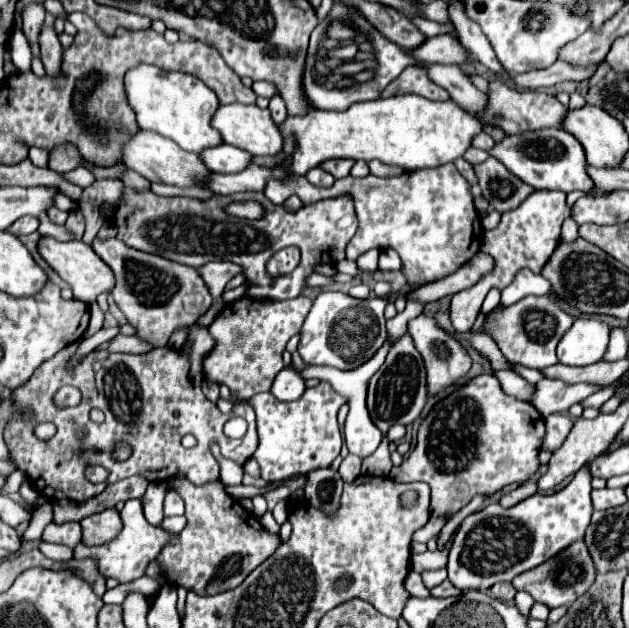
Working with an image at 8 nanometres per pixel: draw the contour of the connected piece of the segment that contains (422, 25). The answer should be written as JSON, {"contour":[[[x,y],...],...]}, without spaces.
{"contour":[[[409,17],[411,23],[415,23],[415,27],[425,35],[425,37],[433,37],[433,35],[441,35],[441,33],[447,33],[449,27],[441,27],[439,23],[431,23],[427,19],[421,19],[421,17]]]}

